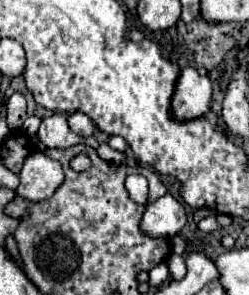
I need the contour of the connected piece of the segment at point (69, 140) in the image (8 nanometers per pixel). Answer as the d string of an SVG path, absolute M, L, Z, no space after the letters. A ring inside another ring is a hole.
M65 115L45 117L39 125L37 137L47 149L67 149L67 147L73 147L73 145L79 145L79 143L95 149L99 146L99 142L93 136L82 138L75 135L67 125Z

